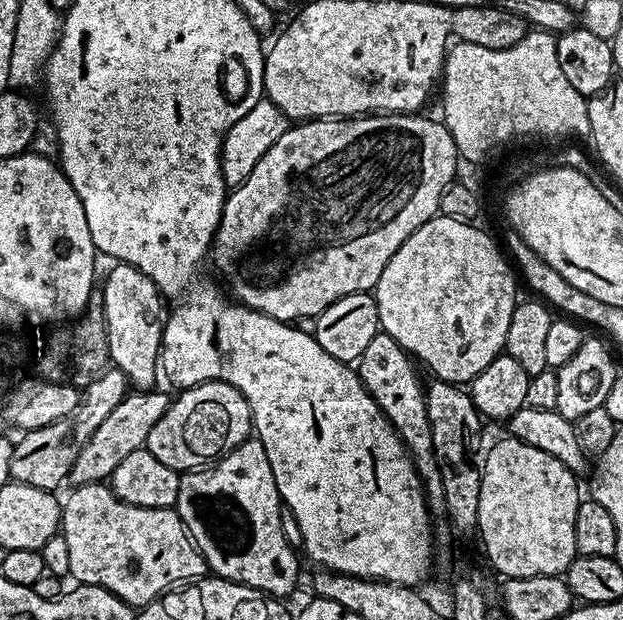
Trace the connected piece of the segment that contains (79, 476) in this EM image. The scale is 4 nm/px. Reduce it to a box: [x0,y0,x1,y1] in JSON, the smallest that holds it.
[68,391,172,486]

